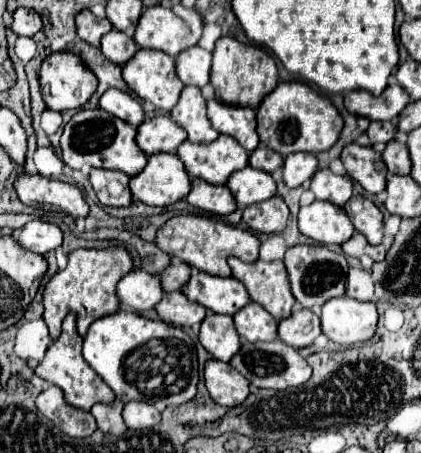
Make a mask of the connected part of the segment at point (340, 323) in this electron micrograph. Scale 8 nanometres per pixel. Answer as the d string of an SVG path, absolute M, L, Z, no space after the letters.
M341 295L323 305L321 327L331 341L339 345L355 345L369 341L375 335L377 317L375 303L363 303Z

